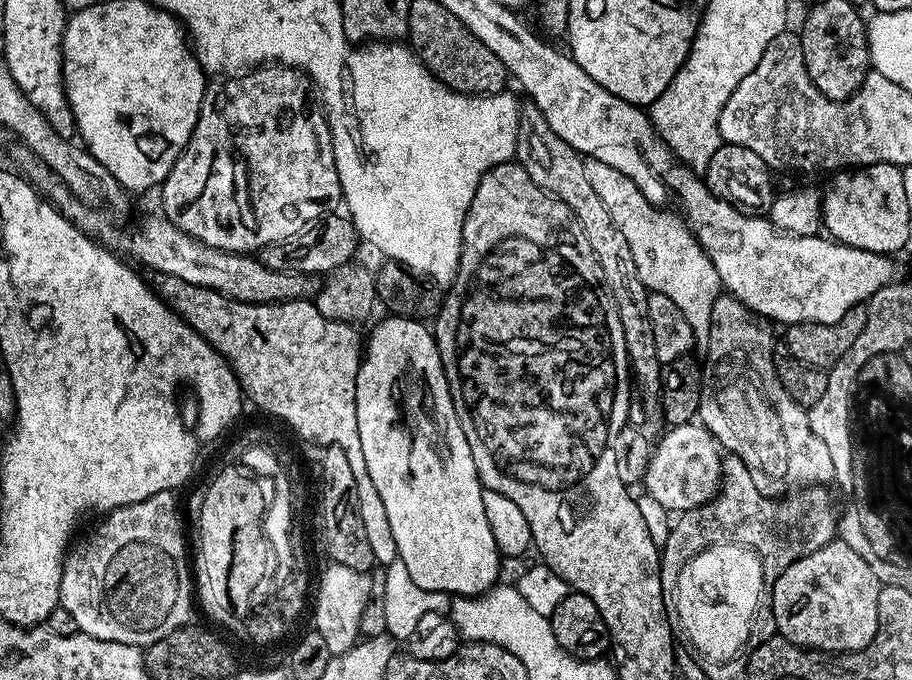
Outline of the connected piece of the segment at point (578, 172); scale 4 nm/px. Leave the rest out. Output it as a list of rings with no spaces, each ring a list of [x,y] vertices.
[[[531,102],[525,103],[518,118],[518,142],[516,143],[515,163],[520,164],[526,174],[539,188],[552,196],[557,196],[578,218],[578,226],[582,226],[582,234],[586,234],[586,242],[590,242],[590,250],[594,250],[594,258],[598,258],[598,266],[602,266],[604,284],[614,298],[618,318],[622,322],[622,338],[626,338],[626,354],[630,376],[634,381],[635,391],[644,403],[645,418],[649,425],[660,424],[660,370],[661,363],[654,347],[654,326],[650,326],[648,313],[648,287],[638,278],[638,266],[634,266],[634,253],[626,242],[622,230],[610,218],[610,210],[606,210],[602,198],[594,186],[586,178],[584,169],[585,157],[575,152],[554,130],[550,130],[550,122],[542,118],[542,110]]]

